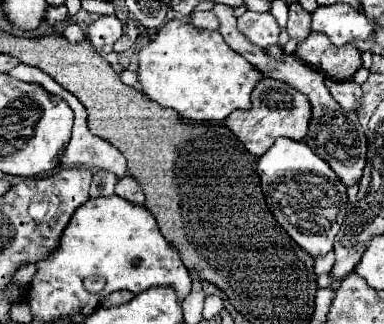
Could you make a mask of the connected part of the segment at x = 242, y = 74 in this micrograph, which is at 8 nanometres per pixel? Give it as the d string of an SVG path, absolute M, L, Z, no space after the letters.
M169 21L159 31L157 37L139 51L139 83L141 93L157 101L163 107L175 109L181 117L191 121L223 121L235 109L251 107L251 91L267 75L257 71L245 57L233 51L221 37L219 31L199 31L185 21Z

